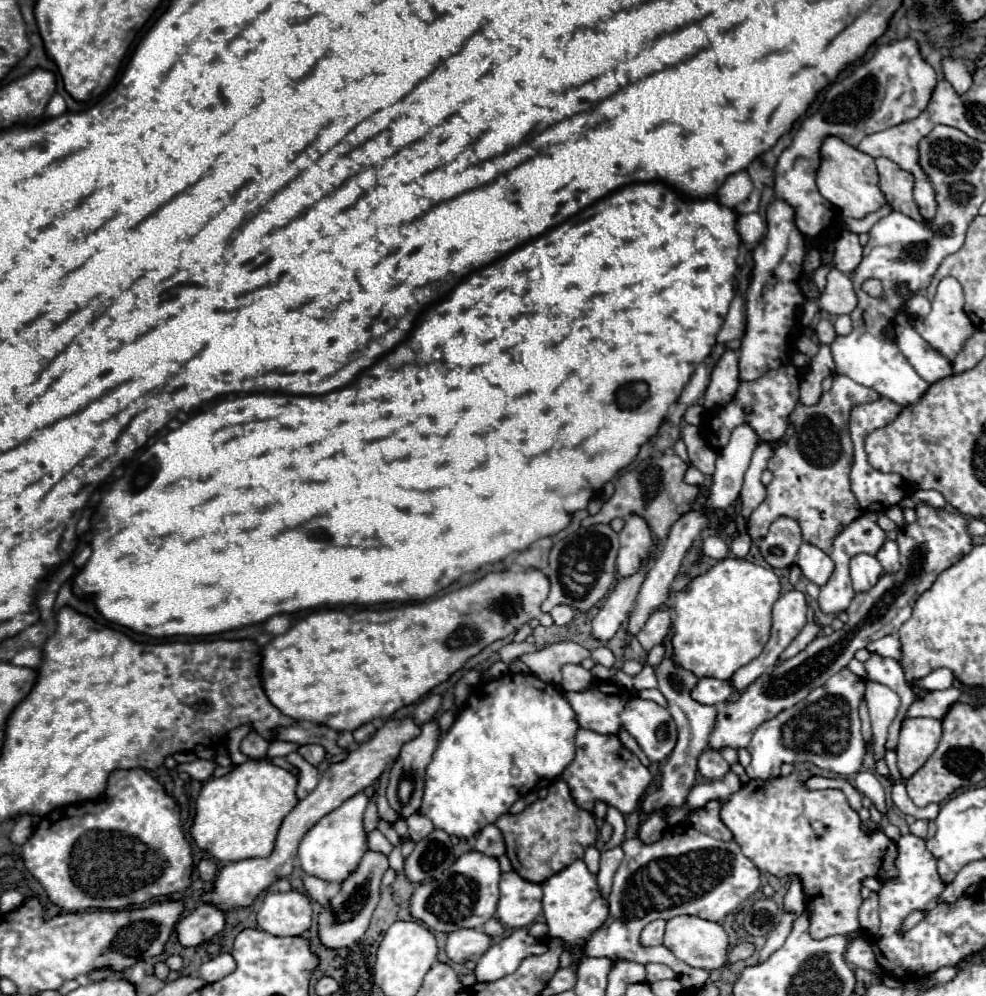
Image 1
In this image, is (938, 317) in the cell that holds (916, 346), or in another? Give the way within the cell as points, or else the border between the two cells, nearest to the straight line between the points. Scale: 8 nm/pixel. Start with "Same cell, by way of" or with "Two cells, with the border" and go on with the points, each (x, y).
Two cells, with the border (912, 319), (911, 322), (916, 331), (932, 347), (941, 351), (941, 354), (944, 354), (945, 358), (951, 362)

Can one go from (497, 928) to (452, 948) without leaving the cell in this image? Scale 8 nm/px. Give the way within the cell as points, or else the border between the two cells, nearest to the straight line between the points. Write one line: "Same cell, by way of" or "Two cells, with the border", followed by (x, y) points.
Two cells, with the border (481, 928), (481, 930), (484, 933), (486, 933), (486, 935), (490, 935), (490, 937), (493, 937), (495, 940)

